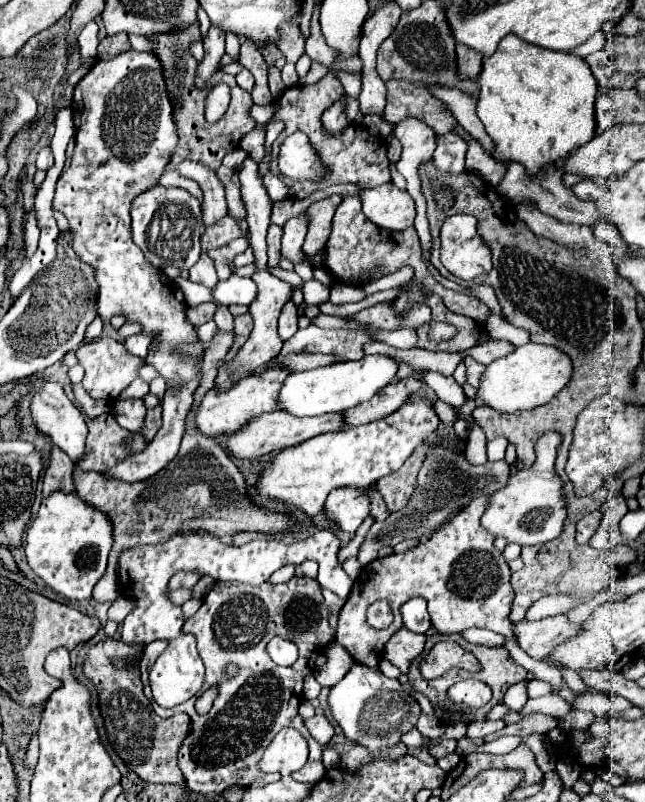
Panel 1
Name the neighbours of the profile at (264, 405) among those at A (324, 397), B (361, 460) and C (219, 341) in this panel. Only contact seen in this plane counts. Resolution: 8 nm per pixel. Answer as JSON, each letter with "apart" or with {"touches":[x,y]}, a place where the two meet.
{"A":{"touches":[279,390]},"B":"apart","C":{"touches":[202,397]}}

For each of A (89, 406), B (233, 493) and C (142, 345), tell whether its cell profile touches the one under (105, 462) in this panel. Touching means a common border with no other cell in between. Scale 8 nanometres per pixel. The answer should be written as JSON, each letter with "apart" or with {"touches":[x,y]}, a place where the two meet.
{"A":{"touches":[97,416]},"B":{"touches":[88,470]},"C":"apart"}

